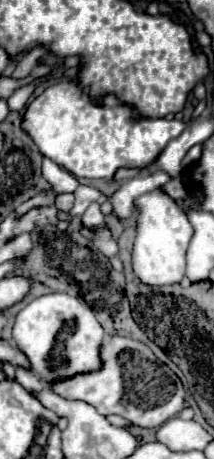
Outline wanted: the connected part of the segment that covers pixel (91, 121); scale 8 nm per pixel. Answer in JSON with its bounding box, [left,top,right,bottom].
[22,81,187,179]

